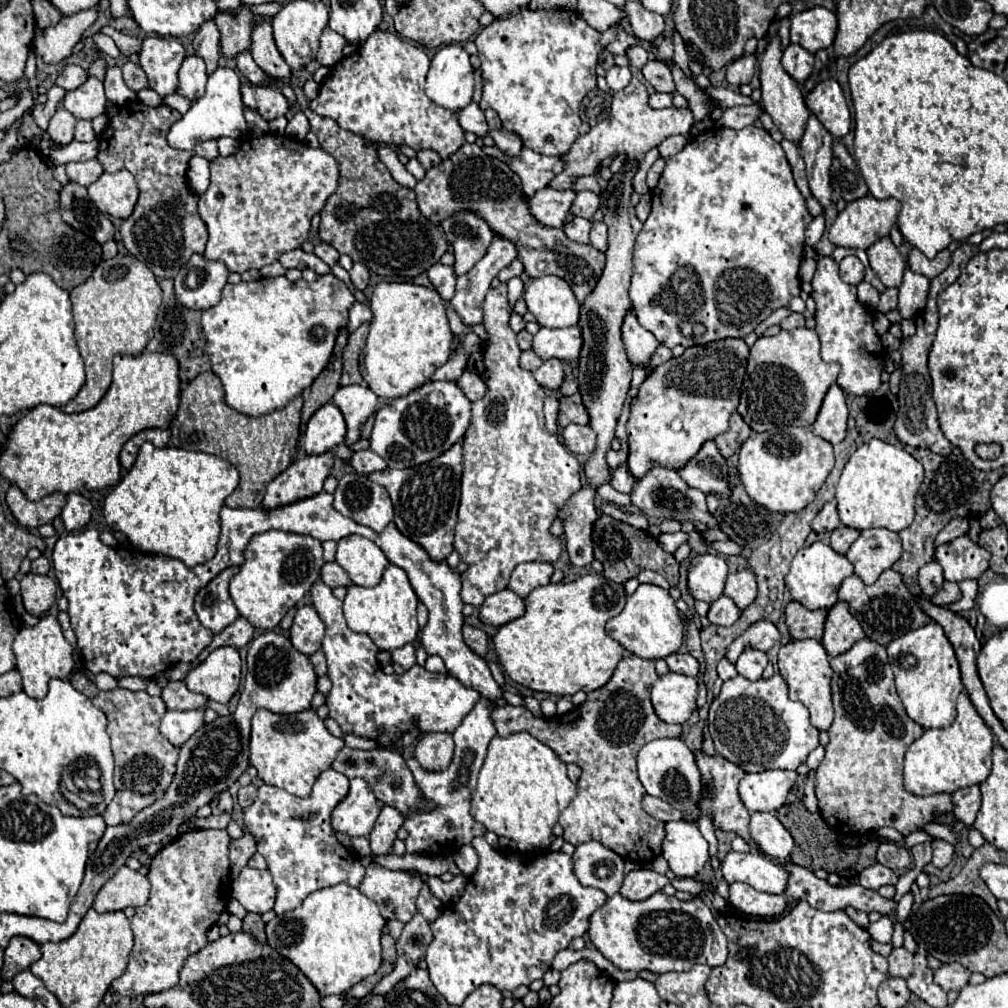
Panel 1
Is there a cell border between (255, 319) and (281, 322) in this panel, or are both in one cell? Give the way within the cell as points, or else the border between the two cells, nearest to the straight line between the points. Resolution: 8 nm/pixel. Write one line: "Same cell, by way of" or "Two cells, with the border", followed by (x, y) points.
Same cell, by way of (267, 326)

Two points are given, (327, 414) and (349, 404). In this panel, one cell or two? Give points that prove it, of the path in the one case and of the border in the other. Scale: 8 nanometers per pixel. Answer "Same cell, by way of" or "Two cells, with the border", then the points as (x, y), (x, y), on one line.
Two cells, with the border (331, 402), (334, 402), (340, 408), (347, 425), (345, 441), (338, 445), (334, 451)

